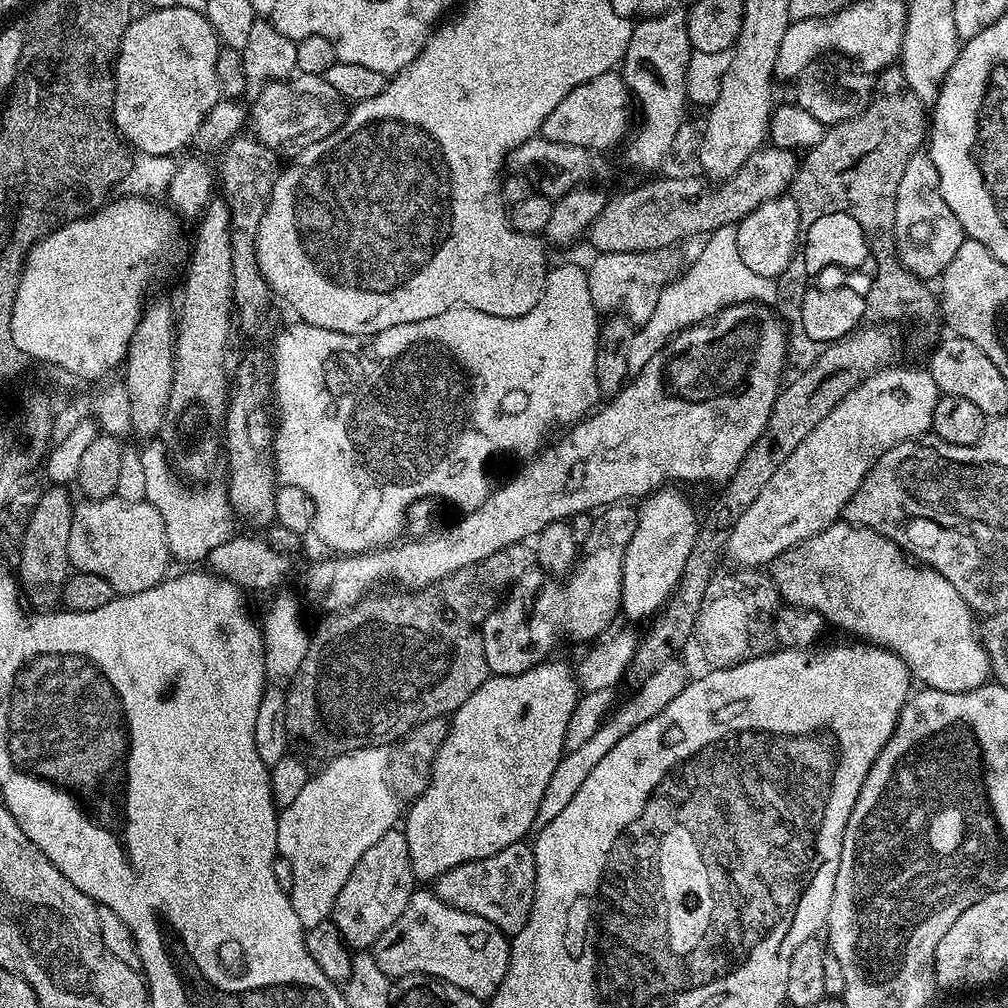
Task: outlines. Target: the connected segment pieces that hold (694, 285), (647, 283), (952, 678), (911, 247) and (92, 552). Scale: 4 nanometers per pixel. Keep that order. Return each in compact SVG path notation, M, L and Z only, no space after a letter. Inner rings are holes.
M727 224L717 228L703 241L704 249L696 256L696 261L683 269L682 274L688 278L688 322L687 328L701 324L705 320L718 315L723 308L735 304L759 302L769 306L775 305L777 281L771 276L754 274L754 270L742 262L742 254L738 254L738 238L736 225Z
M661 250L659 252L601 252L593 255L592 265L587 265L586 275L590 298L594 302L597 313L619 314L627 317L636 326L645 324L653 314L654 306L657 305L665 285L671 283L677 275L676 260L671 256L672 254L671 251Z
M837 522L783 552L772 561L770 575L785 605L817 612L829 625L832 623L844 632L853 632L856 635L853 637L861 641L888 649L906 662L913 677L925 688L943 692L975 692L989 683L988 651L984 648L972 609L962 594L946 582L946 578L932 571L931 567L913 563L897 541L887 540L869 528Z
M927 151L915 152L906 162L902 183L898 185L894 222L894 255L900 267L925 282L943 277L950 258L958 254L958 246L962 246L966 237L954 210L942 198L938 170Z
M116 495L82 503L72 509L68 547L68 563L76 572L96 574L122 596L150 590L169 575L166 526L152 504L147 500L126 502Z

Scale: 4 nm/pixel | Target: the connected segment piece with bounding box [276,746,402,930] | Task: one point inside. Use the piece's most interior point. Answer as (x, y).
(341, 812)

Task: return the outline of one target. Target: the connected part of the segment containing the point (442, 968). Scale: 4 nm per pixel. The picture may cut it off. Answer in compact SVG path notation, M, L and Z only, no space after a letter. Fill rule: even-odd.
M432 890L413 891L402 918L398 918L398 922L394 922L394 926L390 926L370 949L389 978L434 976L483 1001L498 990L508 969L509 951L510 940L505 933L490 926L486 918L443 904Z

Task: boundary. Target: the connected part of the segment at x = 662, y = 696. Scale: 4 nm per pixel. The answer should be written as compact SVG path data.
M676 658L669 660L654 675L643 681L637 687L640 689L620 709L617 707L604 723L598 726L598 730L594 730L593 736L583 746L578 746L578 750L565 751L564 757L554 768L550 786L546 786L546 794L542 794L542 806L538 806L536 815L537 825L543 826L554 822L554 818L558 818L558 814L562 814L562 810L566 810L570 798L574 798L574 794L578 794L578 786L582 786L582 782L586 782L586 778L590 778L590 770L594 770L596 763L606 754L610 754L610 750L614 750L616 743L626 734L630 734L630 730L642 726L642 722L650 722L650 718L654 718L654 714L666 710L666 706L670 706L670 702L674 702L674 698L678 698L678 694L682 694L682 690L690 683L690 675L688 676L687 670L678 661L679 659Z

